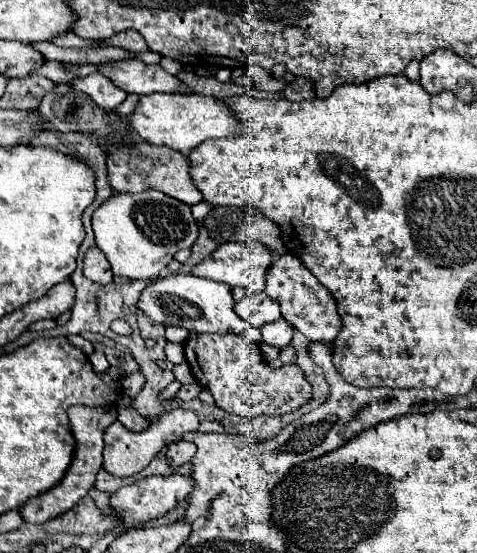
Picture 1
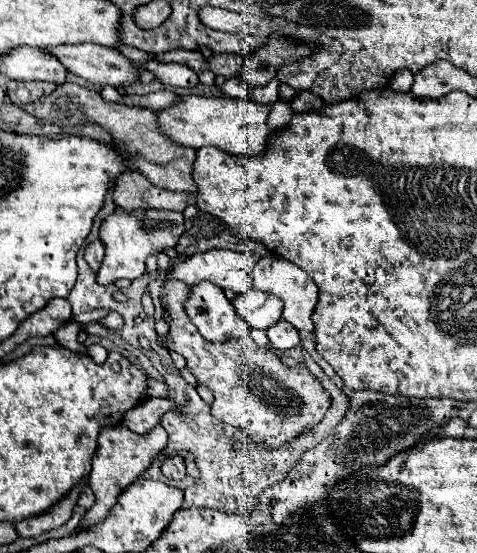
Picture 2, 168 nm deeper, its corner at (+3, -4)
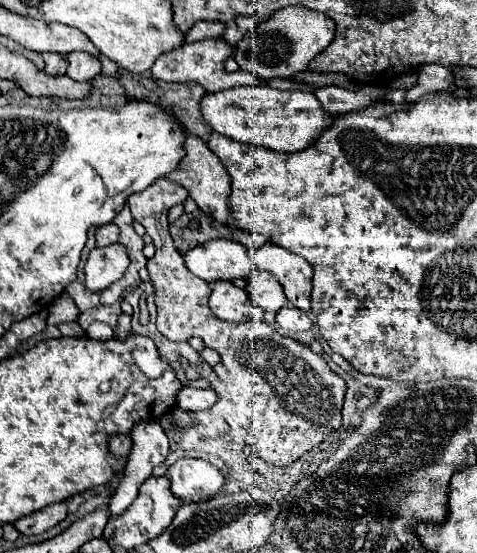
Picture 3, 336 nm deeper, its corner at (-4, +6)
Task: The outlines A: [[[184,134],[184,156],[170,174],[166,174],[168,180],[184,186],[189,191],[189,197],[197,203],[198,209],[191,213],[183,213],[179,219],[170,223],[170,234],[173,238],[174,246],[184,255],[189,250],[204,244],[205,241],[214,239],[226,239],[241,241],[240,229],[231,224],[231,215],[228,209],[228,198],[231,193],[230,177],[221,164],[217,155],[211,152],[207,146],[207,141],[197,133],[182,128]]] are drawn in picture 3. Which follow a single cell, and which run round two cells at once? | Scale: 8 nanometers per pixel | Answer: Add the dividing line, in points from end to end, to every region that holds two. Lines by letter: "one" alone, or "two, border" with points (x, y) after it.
A: two, border (198, 209), (208, 213), (220, 222), (230, 224)

